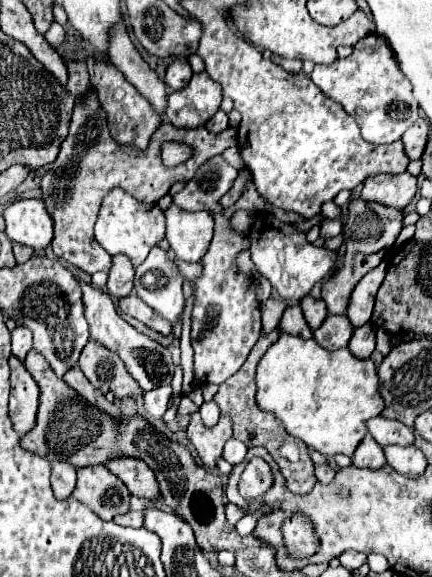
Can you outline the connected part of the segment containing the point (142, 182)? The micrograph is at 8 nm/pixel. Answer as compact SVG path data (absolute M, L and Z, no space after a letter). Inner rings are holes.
M91 91L83 101L77 101L69 135L61 145L59 157L49 165L41 183L43 201L55 221L55 237L51 241L53 253L89 275L95 271L109 271L111 255L95 241L93 235L93 225L99 217L99 209L107 193L115 187L121 187L141 203L157 203L163 195L169 193L171 185L175 185L177 181L183 183L191 181L195 171L205 161L209 161L215 155L221 155L227 147L235 145L237 145L237 129L233 127L213 135L205 127L175 129L173 125L165 123L155 131L151 145L145 151L119 147L111 139L107 129L107 119L103 117L103 109L97 101L95 91ZM175 139L191 143L191 147L197 151L195 159L187 161L187 165L181 165L179 169L163 169L159 145L163 141L175 141Z

